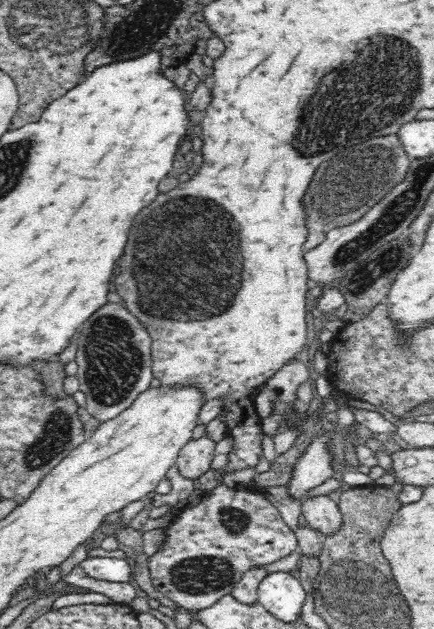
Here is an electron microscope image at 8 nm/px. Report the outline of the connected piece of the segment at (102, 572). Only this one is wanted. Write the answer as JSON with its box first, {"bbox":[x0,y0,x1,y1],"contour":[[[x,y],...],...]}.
{"bbox":[78,557,133,583],"contour":[[[87,557],[78,566],[80,566],[92,579],[98,581],[110,581],[116,583],[128,583],[133,582],[130,575],[132,575],[132,569],[128,566],[128,562],[125,559],[119,558],[106,558],[106,557]]]}

